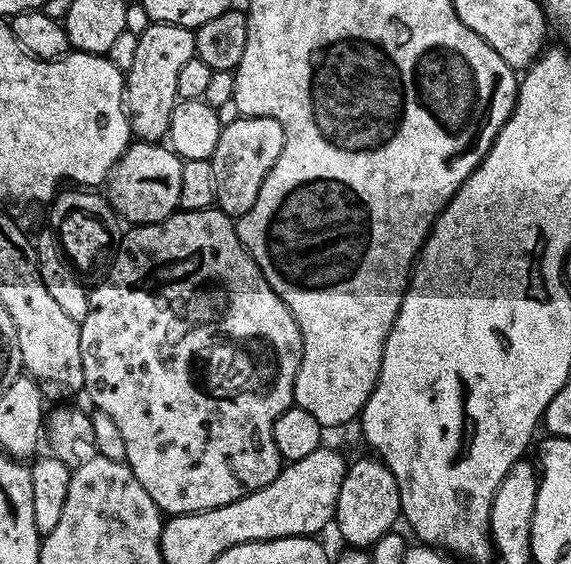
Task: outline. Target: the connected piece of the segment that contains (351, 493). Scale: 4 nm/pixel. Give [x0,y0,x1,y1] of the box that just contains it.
[334,456,402,547]

